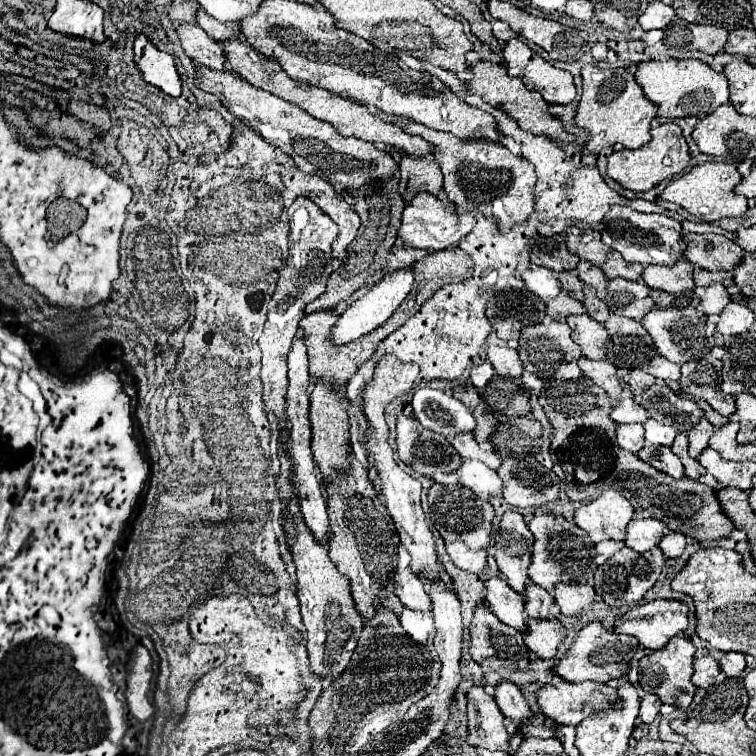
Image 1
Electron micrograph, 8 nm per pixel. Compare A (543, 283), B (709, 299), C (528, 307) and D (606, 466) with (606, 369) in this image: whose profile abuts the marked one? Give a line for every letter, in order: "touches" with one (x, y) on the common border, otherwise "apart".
A: apart
B: apart
C: apart
D: touches (598, 386)

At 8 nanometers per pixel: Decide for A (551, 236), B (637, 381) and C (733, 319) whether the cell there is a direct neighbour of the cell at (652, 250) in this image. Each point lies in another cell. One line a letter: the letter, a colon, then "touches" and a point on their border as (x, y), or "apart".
A: apart
B: apart
C: apart

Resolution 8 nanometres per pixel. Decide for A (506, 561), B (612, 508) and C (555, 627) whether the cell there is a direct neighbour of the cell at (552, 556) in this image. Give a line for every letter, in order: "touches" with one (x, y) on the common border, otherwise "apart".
A: touches (530, 550)
B: touches (584, 531)
C: apart

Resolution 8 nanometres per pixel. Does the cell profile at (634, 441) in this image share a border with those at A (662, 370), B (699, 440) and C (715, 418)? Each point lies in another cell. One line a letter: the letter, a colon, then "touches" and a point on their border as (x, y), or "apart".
A: apart
B: apart
C: apart

